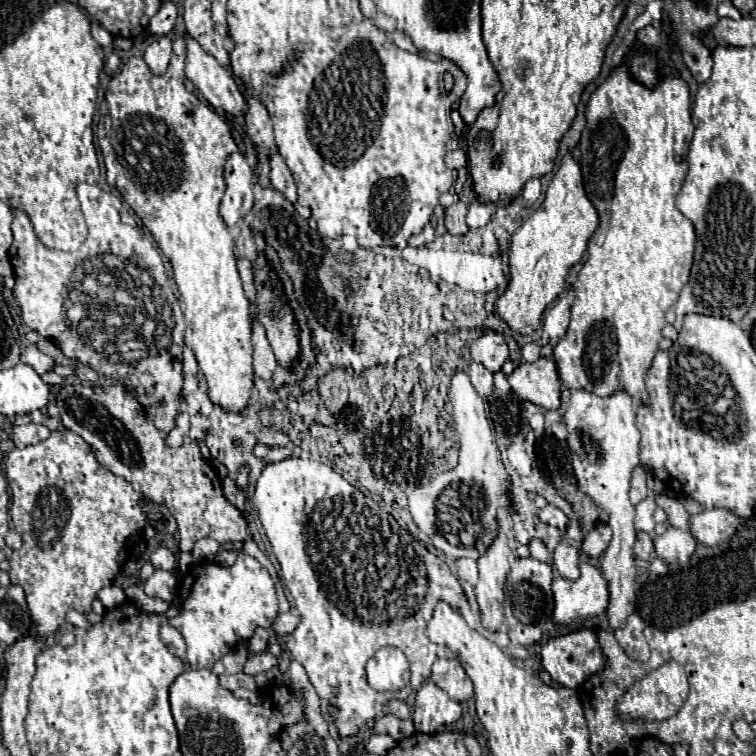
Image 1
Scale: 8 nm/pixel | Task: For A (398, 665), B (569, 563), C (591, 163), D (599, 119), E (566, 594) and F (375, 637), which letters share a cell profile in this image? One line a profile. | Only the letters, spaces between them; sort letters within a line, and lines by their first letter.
A
B
C D
E
F

